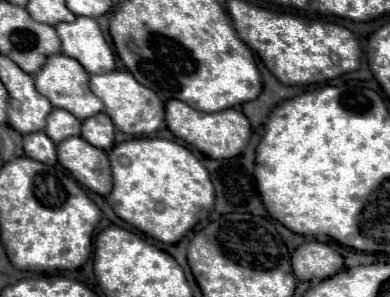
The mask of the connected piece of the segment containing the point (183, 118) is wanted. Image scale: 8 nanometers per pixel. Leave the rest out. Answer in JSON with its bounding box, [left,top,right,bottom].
[166,99,250,159]

